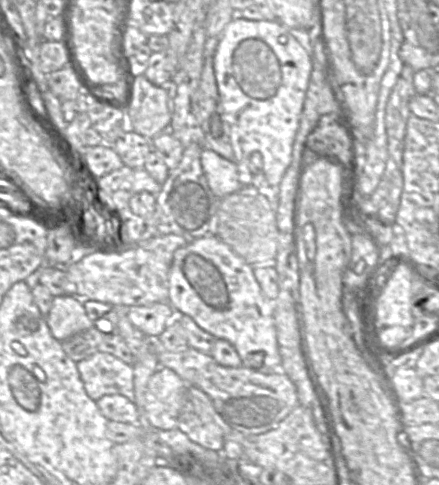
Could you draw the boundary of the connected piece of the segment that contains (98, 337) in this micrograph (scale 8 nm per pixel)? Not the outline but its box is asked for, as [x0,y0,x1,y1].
[62,326,135,365]

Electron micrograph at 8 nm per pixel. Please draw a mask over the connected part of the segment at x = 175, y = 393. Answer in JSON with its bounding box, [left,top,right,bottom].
[144,368,187,430]

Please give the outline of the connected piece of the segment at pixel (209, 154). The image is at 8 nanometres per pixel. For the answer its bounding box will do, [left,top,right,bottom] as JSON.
[200,147,241,198]

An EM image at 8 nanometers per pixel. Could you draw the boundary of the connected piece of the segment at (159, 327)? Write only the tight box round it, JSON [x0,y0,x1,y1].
[127,302,176,339]

